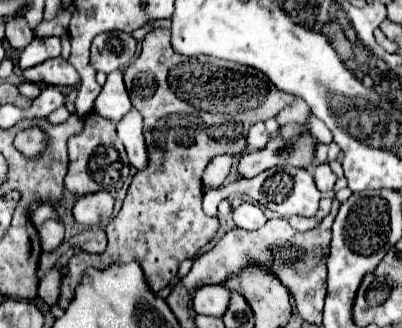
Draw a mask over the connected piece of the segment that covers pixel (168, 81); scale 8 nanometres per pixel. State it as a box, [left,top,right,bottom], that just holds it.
[58,29,294,309]

